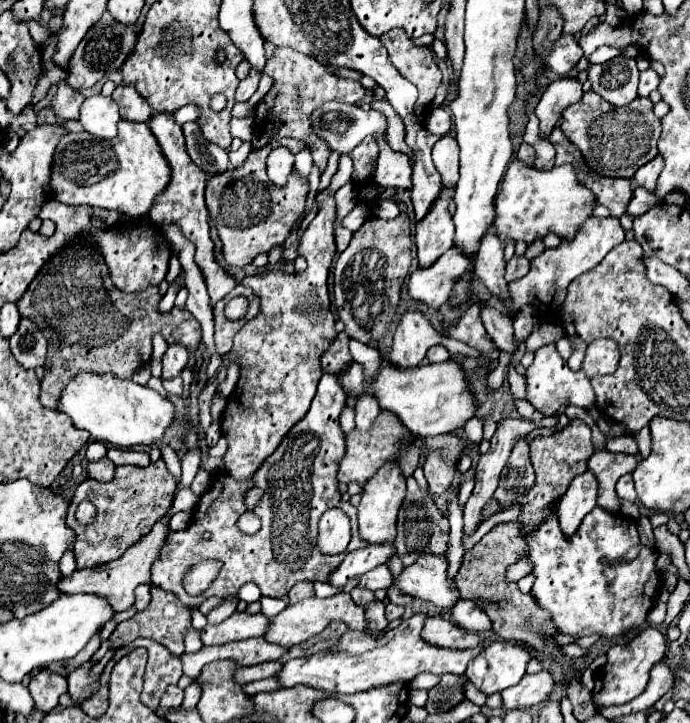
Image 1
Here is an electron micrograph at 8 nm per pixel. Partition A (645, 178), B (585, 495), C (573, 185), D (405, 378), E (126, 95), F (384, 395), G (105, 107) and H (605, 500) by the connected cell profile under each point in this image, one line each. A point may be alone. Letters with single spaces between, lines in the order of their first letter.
A
B
C
D F
E
G
H

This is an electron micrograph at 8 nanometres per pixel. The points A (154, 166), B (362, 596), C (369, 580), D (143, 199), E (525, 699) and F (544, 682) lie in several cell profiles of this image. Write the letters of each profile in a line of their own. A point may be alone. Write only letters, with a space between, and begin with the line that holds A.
A D
B
C
E F

